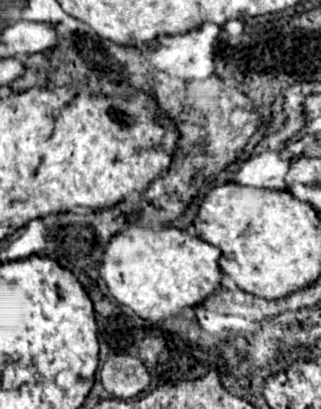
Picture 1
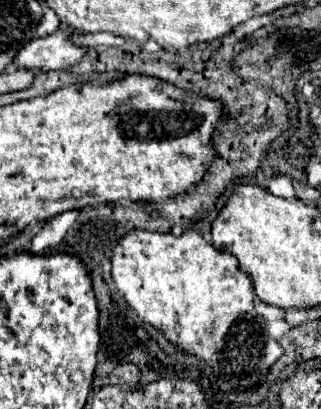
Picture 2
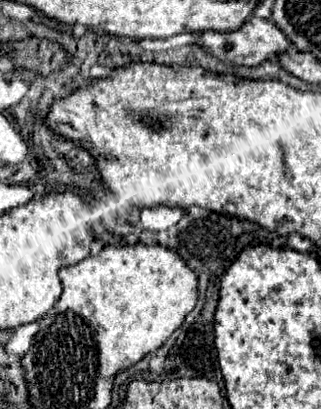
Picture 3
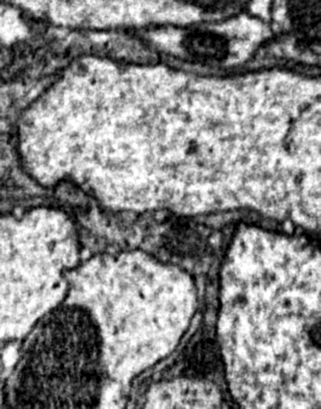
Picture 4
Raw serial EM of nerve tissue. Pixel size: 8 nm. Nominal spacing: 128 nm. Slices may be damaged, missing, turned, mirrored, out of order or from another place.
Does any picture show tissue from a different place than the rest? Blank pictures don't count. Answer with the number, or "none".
none

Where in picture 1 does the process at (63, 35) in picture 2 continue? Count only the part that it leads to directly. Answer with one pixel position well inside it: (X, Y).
(22, 39)

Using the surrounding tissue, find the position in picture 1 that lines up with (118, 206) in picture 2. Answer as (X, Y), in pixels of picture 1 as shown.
(117, 208)

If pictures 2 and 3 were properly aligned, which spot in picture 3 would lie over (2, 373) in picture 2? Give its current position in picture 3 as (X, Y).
(317, 369)

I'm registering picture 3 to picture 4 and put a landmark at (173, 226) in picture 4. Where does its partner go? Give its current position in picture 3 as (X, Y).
(172, 229)

